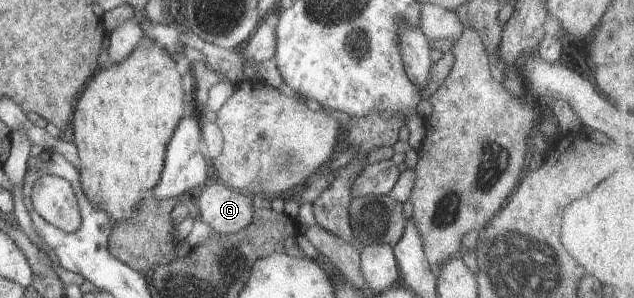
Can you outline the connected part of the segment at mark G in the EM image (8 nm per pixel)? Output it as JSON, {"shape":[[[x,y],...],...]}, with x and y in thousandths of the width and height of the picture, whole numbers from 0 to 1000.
{"shape":[[[350,614],[322,628],[315,664],[306,678],[319,715],[319,738],[341,782],[371,785],[399,745],[397,654]]]}

